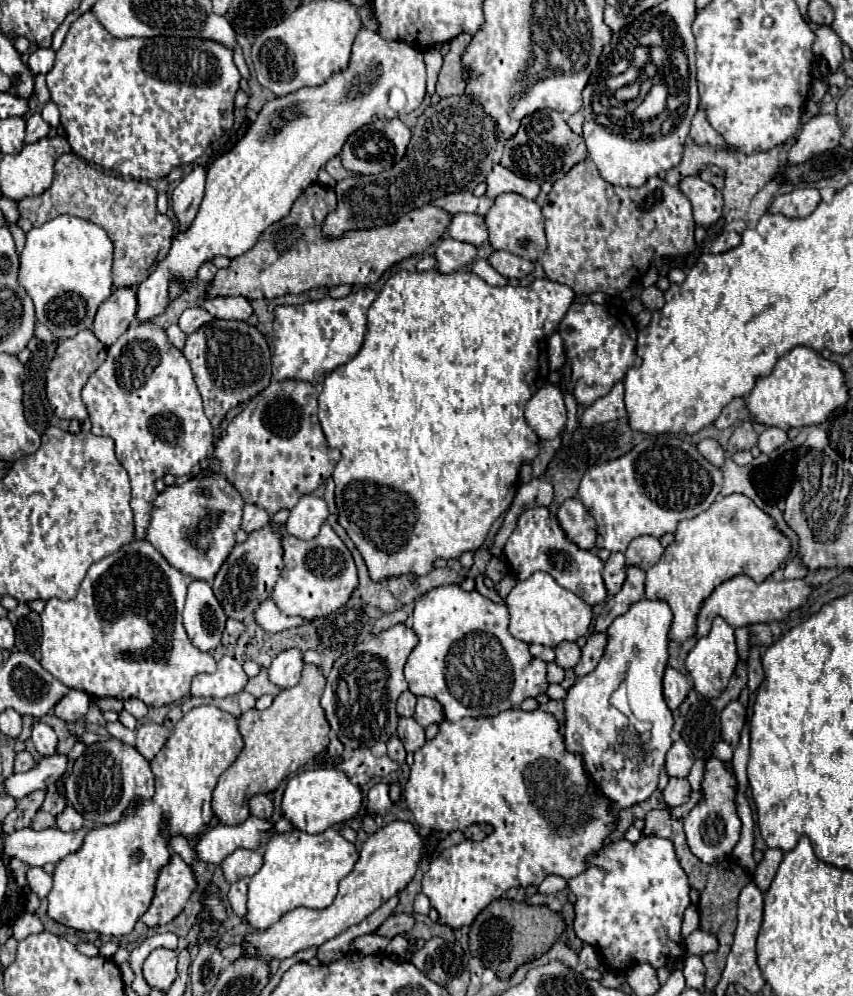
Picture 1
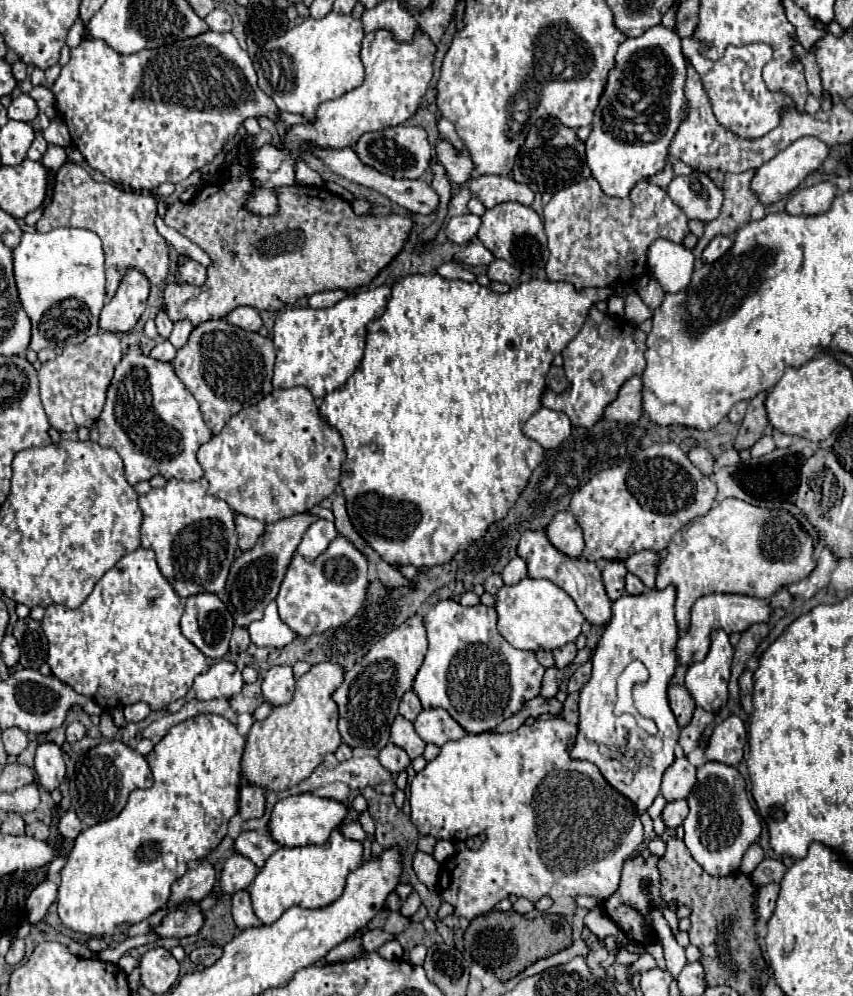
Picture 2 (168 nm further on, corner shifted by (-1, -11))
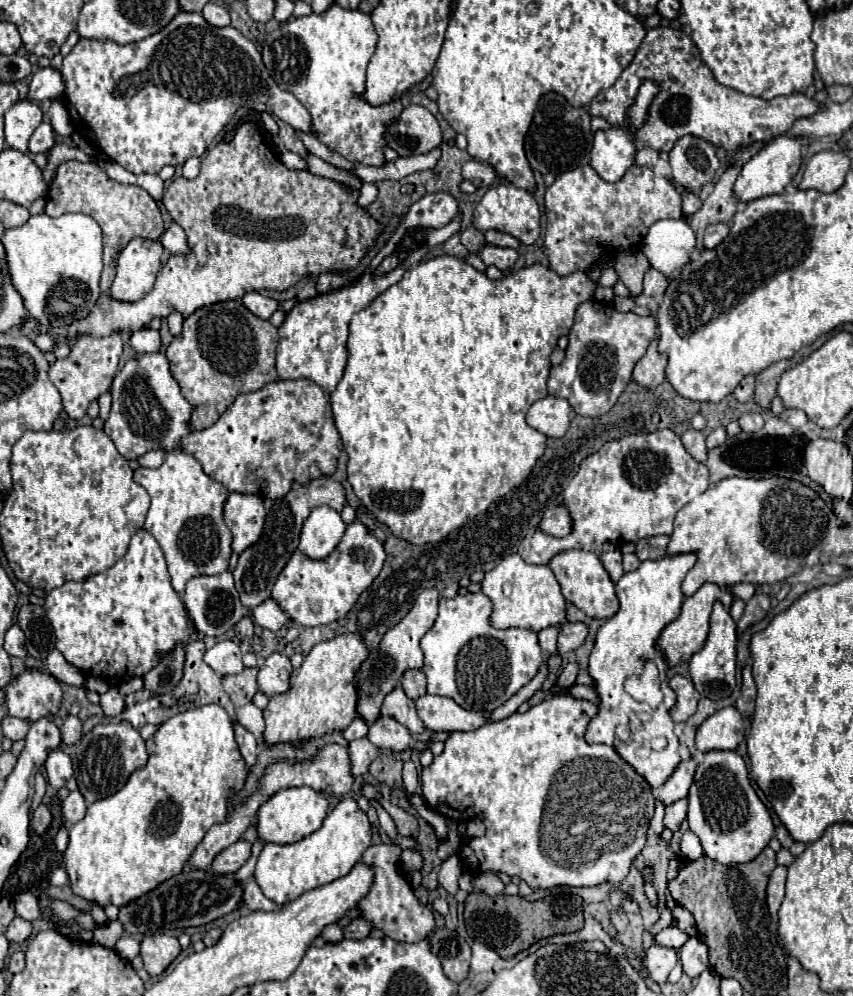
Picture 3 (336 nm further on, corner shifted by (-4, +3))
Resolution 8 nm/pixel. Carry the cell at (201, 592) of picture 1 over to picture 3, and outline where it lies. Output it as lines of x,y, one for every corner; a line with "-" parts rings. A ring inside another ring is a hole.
226,570
218,576
196,576
196,578
192,578
186,584
184,604
186,604
190,620
194,622
194,628
206,636
222,636
230,628
234,628
234,624
240,618
244,618
244,608
238,600
238,592
234,588
234,580
232,580
230,570

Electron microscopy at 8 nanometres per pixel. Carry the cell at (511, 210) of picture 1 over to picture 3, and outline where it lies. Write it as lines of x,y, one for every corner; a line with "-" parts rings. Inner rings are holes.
498,184
498,186
488,188
488,192
484,194
484,198
478,202
478,206
474,210
474,226
482,232
486,232
490,228
506,232
506,234
514,236
522,246
536,244
542,234
538,202
534,200
534,196
528,190
516,188
514,184

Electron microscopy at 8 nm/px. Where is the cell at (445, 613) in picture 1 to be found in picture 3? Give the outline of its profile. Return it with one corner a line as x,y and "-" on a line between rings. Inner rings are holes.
468,592
466,596
458,594
456,598
440,596
438,618
420,642
420,646
424,650
424,668
422,670
428,680
428,694
448,696
466,710
488,714
488,712
500,708
510,696
514,696
524,684
528,684
534,678
540,664
544,662
536,634
532,630
524,630
524,628
498,630
490,624
490,614
492,614
492,600
488,596
484,596
482,592
478,592
478,594

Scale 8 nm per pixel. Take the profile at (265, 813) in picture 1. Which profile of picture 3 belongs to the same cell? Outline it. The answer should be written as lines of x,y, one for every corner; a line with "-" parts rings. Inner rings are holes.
238,722
234,724
234,730
236,730
236,742
240,746
240,752
242,752
242,758
246,760
246,766
254,766
256,760
258,760
258,746
256,746
256,738
244,730

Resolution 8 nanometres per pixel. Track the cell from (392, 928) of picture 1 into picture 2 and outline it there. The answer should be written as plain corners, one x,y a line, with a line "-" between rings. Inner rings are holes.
369,930
361,936
361,944
363,944
363,950
379,950
379,946
383,946
387,940
393,940
395,936
385,932
385,930

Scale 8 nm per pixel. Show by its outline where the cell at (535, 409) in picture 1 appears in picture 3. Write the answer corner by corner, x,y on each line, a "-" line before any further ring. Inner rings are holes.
546,396
534,402
526,414
526,422
548,438
560,438
570,426
572,406
564,398

